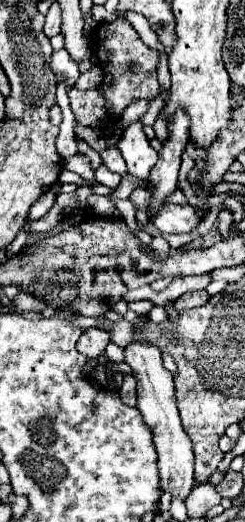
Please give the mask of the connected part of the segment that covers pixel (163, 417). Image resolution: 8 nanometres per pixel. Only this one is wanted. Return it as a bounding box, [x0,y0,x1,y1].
[126,342,194,500]

